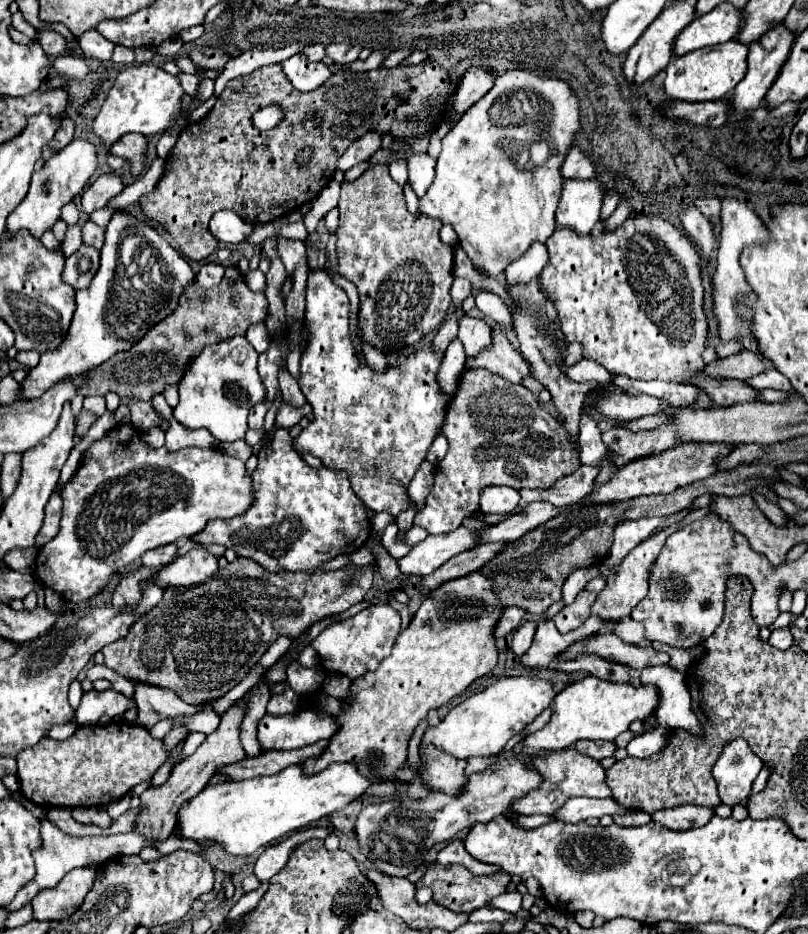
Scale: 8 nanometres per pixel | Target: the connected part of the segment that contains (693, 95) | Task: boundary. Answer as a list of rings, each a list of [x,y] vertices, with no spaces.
[[[730,40],[718,46],[706,46],[694,52],[688,52],[668,64],[664,88],[666,94],[674,100],[688,100],[688,102],[704,102],[704,100],[718,100],[728,96],[736,84],[746,76],[748,48],[738,40]]]

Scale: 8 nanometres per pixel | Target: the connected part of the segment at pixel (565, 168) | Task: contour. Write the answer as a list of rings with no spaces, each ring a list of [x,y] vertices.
[[[572,148],[562,164],[562,174],[568,180],[592,180],[596,176],[596,166],[584,152]]]

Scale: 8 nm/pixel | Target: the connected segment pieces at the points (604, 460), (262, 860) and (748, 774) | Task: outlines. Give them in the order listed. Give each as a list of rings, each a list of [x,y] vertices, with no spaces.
[[[582,412],[580,414],[580,436],[578,436],[578,444],[580,444],[580,456],[584,464],[594,464],[600,466],[600,476],[596,478],[596,484],[602,484],[602,480],[606,480],[606,476],[610,476],[610,472],[616,472],[618,468],[610,462],[608,458],[608,450],[602,444],[602,432],[596,426],[596,422]]]
[[[314,826],[314,828],[308,828],[308,830],[302,830],[302,832],[292,834],[291,837],[282,840],[280,844],[277,843],[273,846],[268,846],[268,848],[260,854],[260,858],[256,860],[254,865],[255,876],[258,876],[260,882],[268,882],[274,874],[278,874],[278,872],[284,868],[284,864],[286,864],[286,860],[288,860],[290,848],[294,850],[296,844],[300,844],[300,842],[304,842],[304,840],[308,840],[308,838],[322,838],[322,840],[324,840],[324,838],[328,838],[330,834],[334,834],[334,828],[330,828],[330,826],[324,826],[324,828]]]
[[[730,740],[722,748],[722,756],[716,760],[712,770],[722,804],[744,804],[750,796],[752,782],[756,780],[762,766],[762,760],[752,752],[746,740]]]

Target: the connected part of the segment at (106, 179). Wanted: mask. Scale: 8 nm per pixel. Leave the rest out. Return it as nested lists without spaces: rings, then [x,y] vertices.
[[[110,172],[96,178],[82,194],[80,204],[86,214],[92,214],[98,208],[104,208],[112,198],[116,198],[124,190],[124,182],[118,174]]]

